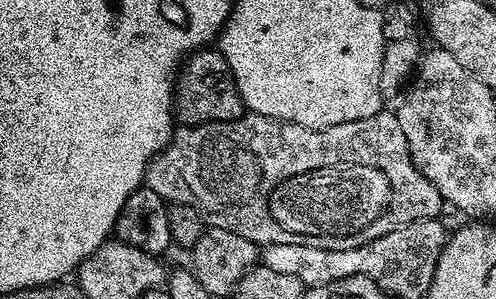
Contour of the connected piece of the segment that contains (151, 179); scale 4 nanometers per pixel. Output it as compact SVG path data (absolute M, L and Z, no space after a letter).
M380 111L365 119L310 129L291 121L274 121L260 113L244 112L235 121L204 125L180 124L171 142L147 165L145 185L171 205L193 207L210 228L245 235L254 245L289 243L293 234L271 218L271 192L290 177L337 165L373 167L385 175L391 188L389 217L395 225L429 221L445 209L443 197L417 169L394 112Z

